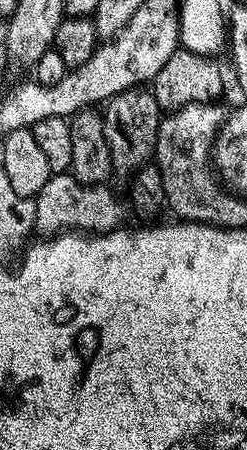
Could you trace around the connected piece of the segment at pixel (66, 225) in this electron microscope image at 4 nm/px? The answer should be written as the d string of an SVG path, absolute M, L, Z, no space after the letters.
M72 173L53 174L43 184L36 196L37 222L36 233L41 236L56 236L66 232L92 232L107 234L110 230L118 229L125 218L126 203L116 198L109 191L108 185L88 186L73 177Z

